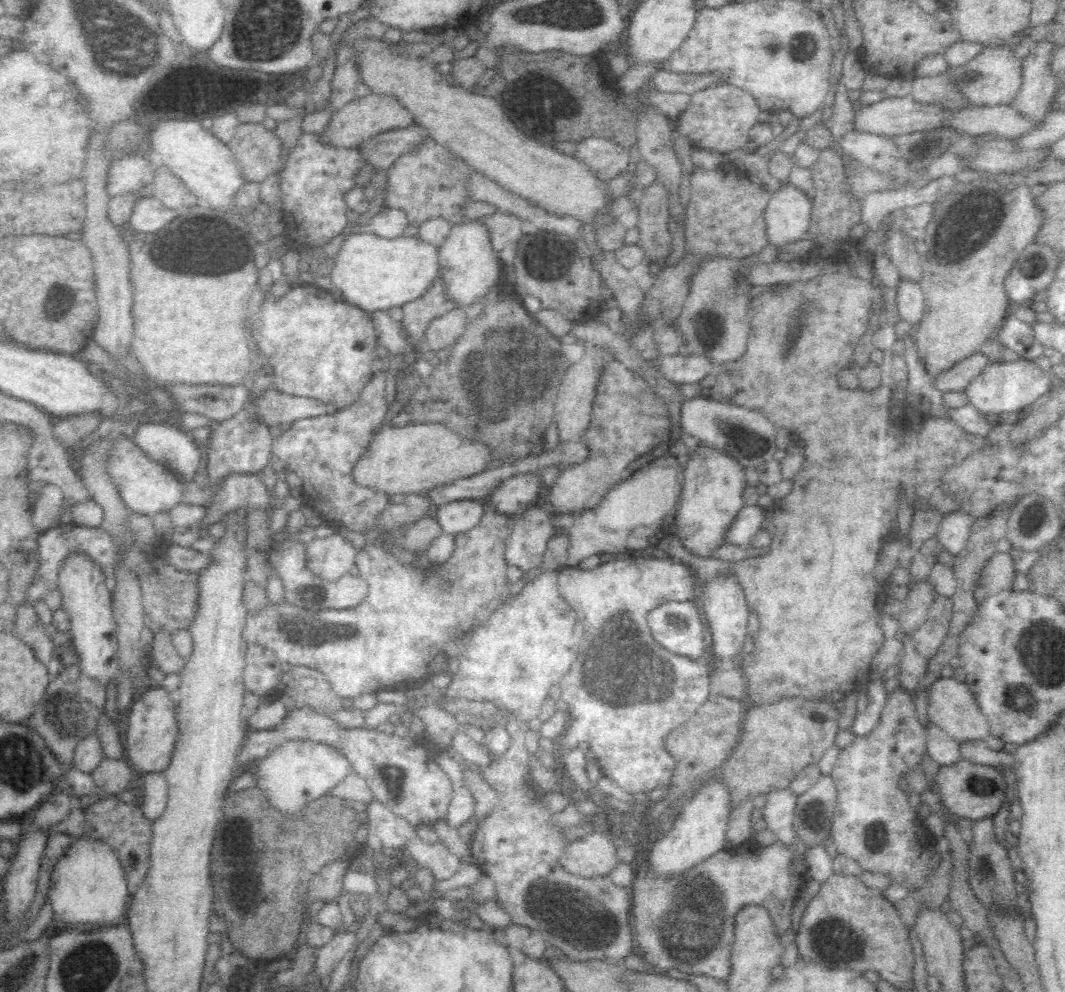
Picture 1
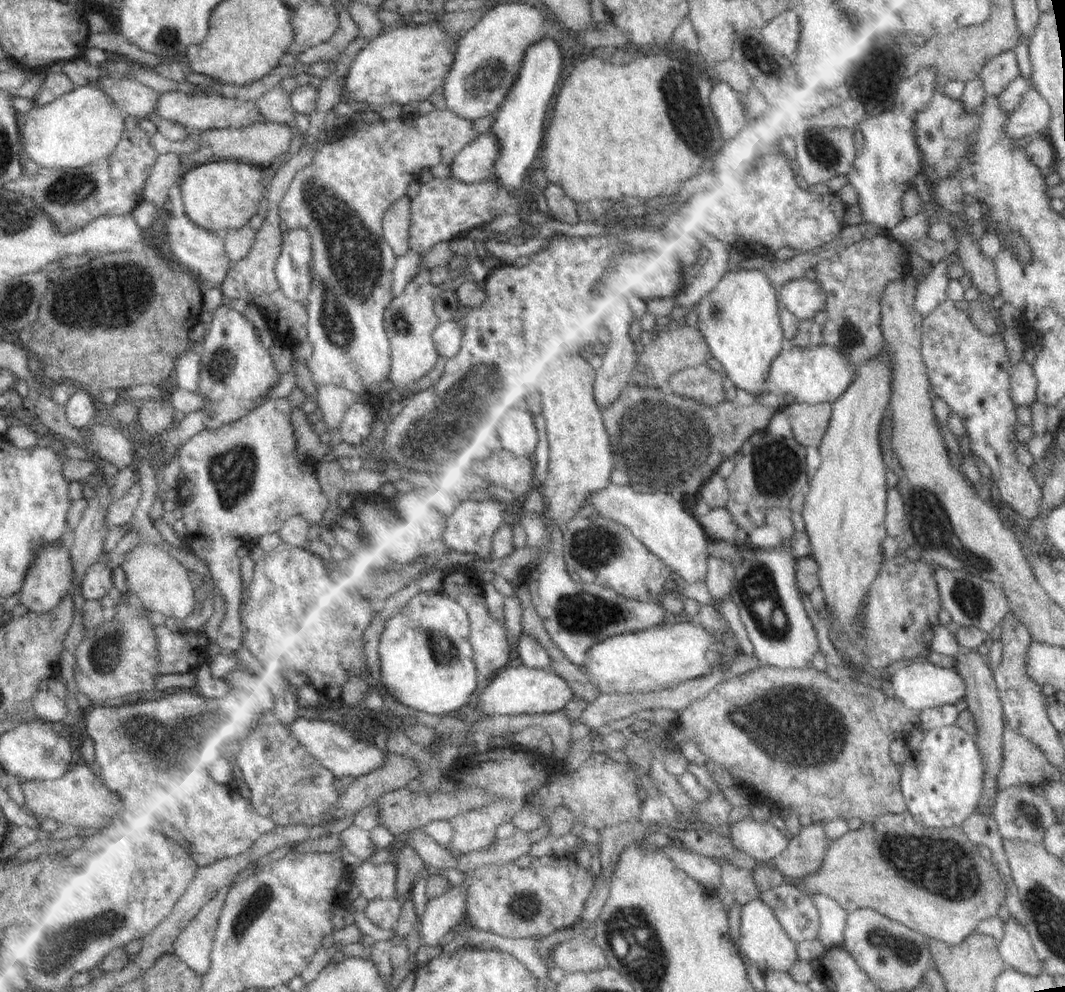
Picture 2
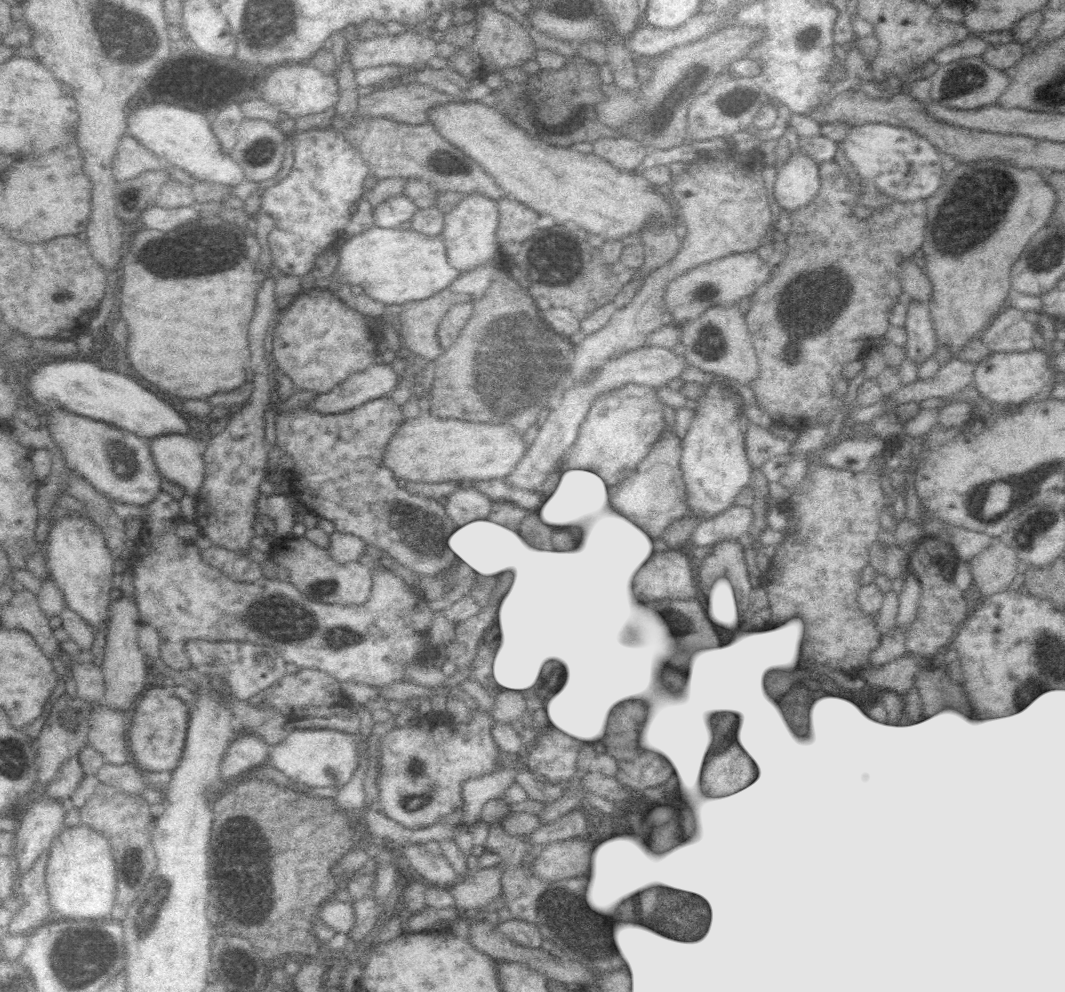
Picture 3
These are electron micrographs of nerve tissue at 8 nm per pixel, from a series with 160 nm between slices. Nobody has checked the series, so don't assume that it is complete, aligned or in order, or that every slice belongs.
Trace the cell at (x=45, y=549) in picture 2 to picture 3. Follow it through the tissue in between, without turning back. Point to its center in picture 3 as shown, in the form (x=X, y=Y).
(x=526, y=990)

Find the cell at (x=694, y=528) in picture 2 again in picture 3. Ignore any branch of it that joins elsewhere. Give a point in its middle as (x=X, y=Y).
(x=650, y=367)

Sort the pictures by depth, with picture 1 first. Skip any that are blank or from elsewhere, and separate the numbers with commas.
1, 3, 2

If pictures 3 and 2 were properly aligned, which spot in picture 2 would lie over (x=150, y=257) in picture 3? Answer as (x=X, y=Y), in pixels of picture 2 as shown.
(x=681, y=77)

